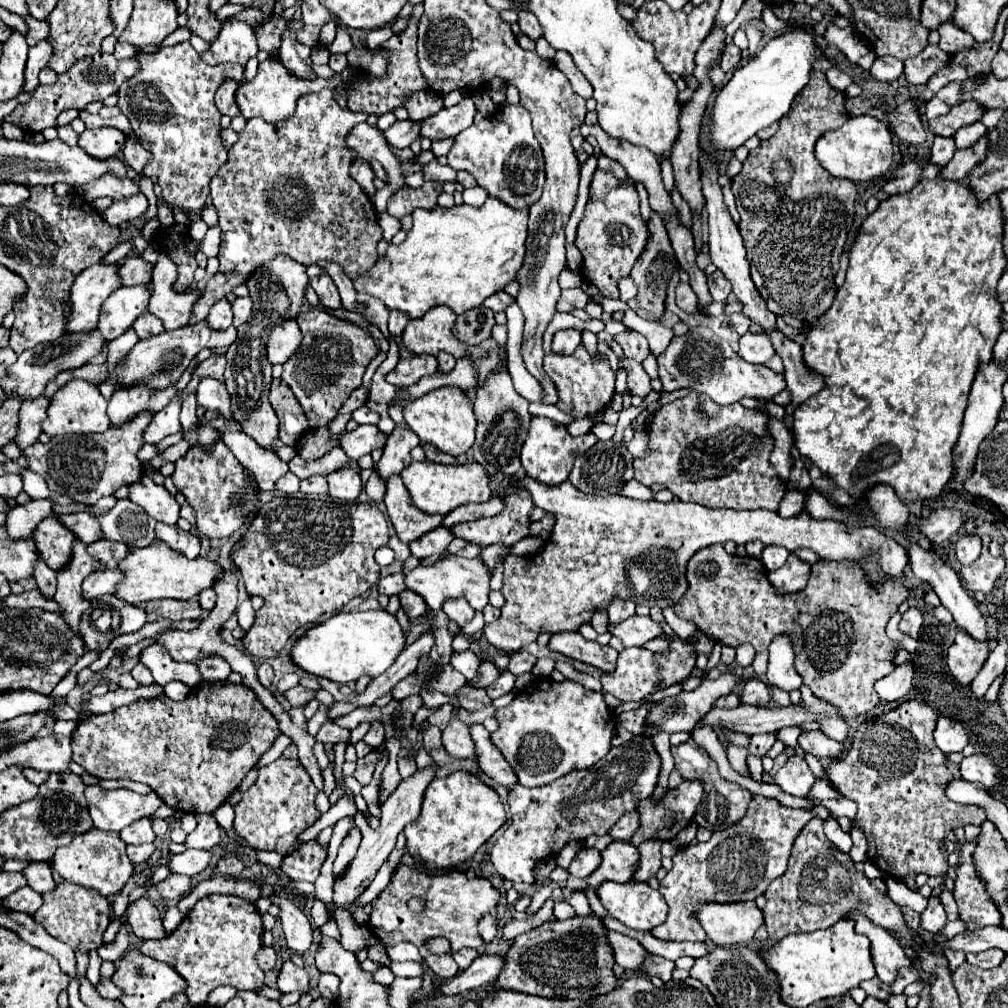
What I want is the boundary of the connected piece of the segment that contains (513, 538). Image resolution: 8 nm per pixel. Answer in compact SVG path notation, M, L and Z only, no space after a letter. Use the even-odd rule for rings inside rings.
M517 488L503 498L503 504L505 508L499 512L499 516L457 524L451 528L451 532L457 538L479 546L511 546L529 536L529 514L535 508L531 494L525 488Z

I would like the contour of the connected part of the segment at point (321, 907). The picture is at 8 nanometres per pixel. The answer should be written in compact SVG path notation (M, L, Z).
M315 900L311 909L312 922L317 928L320 928L329 918L327 909L323 902Z

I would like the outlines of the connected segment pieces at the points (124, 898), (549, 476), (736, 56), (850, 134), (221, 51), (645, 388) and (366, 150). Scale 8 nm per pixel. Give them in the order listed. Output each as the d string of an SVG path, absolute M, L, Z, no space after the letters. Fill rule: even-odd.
M125 886L125 888L123 888L123 892L119 892L119 894L115 896L115 900L113 900L113 916L115 916L115 918L125 914L127 904L129 904L129 894L131 894L131 888L129 888L129 886Z
M533 418L531 420L531 428L529 428L529 436L521 448L521 464L527 472L529 478L549 484L549 486L557 486L561 482L567 480L567 476L571 474L571 466L573 462L583 456L583 452L587 452L587 448L597 444L597 436L593 432L585 434L585 436L571 436L567 432L567 428L563 424L557 424L549 418Z
M729 42L729 44L725 46L723 58L721 58L721 68L723 68L725 72L729 72L729 70L737 68L739 62L741 62L741 50L739 50L733 42Z
M869 114L851 116L841 128L823 134L817 140L815 158L829 174L837 178L847 178L853 182L873 180L891 168L893 144L891 144L889 126L883 120Z
M227 20L219 32L219 38L201 54L203 62L207 64L223 64L235 62L245 66L249 58L257 56L257 40L255 32L249 24L241 20Z
M623 360L627 372L629 372L629 378L627 378L627 384L633 392L633 396L639 396L639 398L647 398L647 394L651 392L651 384L649 384L649 376L643 372L641 364L635 362L635 360Z
M367 122L357 124L355 128L351 128L351 132L347 134L347 148L357 152L363 161L377 160L381 162L381 166L387 170L387 188L379 190L371 200L375 204L377 212L385 212L387 200L395 194L397 188L405 186L399 162L395 160L395 154L391 152L387 140L383 140L383 132L377 126L371 126Z

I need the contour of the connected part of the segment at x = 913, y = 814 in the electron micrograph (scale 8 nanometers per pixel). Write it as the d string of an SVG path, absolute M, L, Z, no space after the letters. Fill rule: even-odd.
M907 700L899 708L885 714L877 714L863 722L853 734L851 748L827 766L827 774L833 786L845 798L855 800L857 804L855 822L861 826L867 838L869 862L875 864L887 876L895 876L899 880L915 878L921 872L929 876L945 876L949 870L949 862L947 850L943 850L943 838L959 826L979 826L985 820L985 812L981 808L961 806L945 796L945 786L951 780L961 778L961 774L959 764L951 764L947 756L935 746L935 724L937 714L933 708L917 700Z

